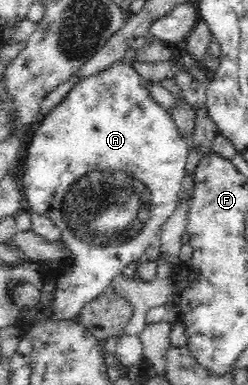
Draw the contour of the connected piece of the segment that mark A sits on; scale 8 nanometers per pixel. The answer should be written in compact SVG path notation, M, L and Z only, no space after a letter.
M125 62L113 63L111 67L106 68L99 74L91 75L79 80L68 93L47 115L44 115L39 123L39 127L33 132L31 142L27 146L27 156L23 158L19 165L19 182L22 185L22 194L25 199L25 210L29 212L44 215L53 221L53 223L61 230L62 243L66 245L73 254L73 263L71 267L65 269L61 275L57 277L56 291L54 293L54 301L49 306L49 310L44 317L46 319L73 319L83 309L86 303L98 298L105 291L110 291L109 285L115 277L122 275L123 269L129 263L142 259L145 256L145 249L151 247L155 237L161 231L162 225L166 219L174 212L178 204L178 195L181 191L182 181L184 180L187 163L187 155L189 153L189 142L183 138L179 131L175 120L151 95L149 94L149 81L137 70L132 64Z

